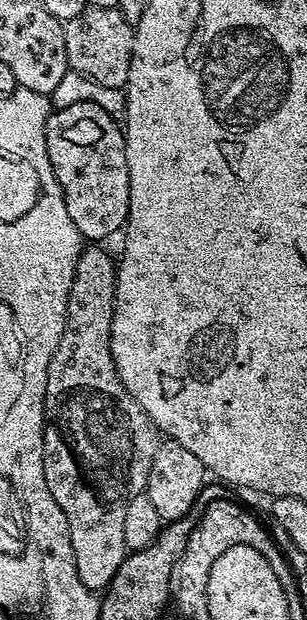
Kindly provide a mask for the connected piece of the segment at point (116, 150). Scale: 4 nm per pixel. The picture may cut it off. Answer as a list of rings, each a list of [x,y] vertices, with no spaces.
[[[80,102],[58,108],[46,121],[46,147],[52,172],[62,189],[68,216],[83,239],[98,244],[121,231],[130,211],[128,156],[123,127],[99,104]]]

